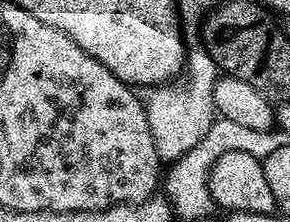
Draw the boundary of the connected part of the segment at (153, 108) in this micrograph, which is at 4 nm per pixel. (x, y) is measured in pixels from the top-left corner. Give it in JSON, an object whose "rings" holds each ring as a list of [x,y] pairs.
{"rings":[[[191,41],[185,48],[185,72],[193,77],[187,79],[182,88],[159,86],[145,98],[147,121],[153,135],[154,148],[157,150],[160,163],[173,164],[191,151],[205,136],[217,113],[213,102],[213,90],[219,77],[219,71],[212,56],[202,41]]]}

